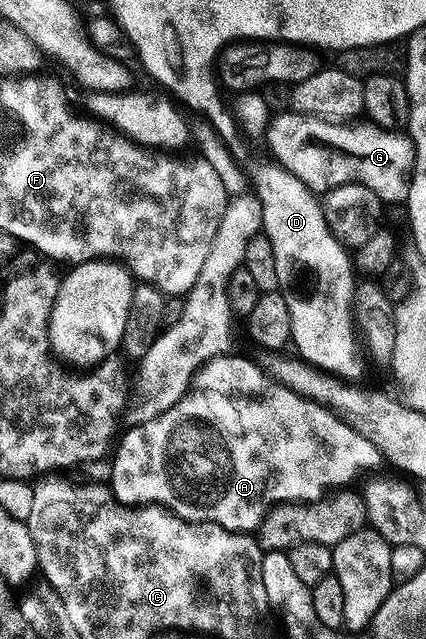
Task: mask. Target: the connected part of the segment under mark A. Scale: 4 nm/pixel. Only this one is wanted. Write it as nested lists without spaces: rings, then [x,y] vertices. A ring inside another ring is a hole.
[[[233,353],[219,354],[203,362],[194,373],[194,378],[190,381],[189,389],[179,397],[178,401],[171,402],[165,408],[163,414],[158,414],[155,418],[150,418],[147,422],[142,422],[139,426],[134,426],[122,438],[122,443],[113,451],[114,463],[110,466],[110,479],[108,485],[114,492],[118,501],[126,506],[138,506],[141,504],[157,504],[166,507],[173,514],[180,515],[181,518],[189,522],[215,522],[229,530],[240,530],[243,532],[257,531],[259,523],[271,506],[279,502],[291,501],[314,501],[323,497],[331,488],[346,488],[357,476],[358,470],[366,470],[369,466],[374,466],[380,462],[378,450],[364,440],[346,422],[342,421],[332,410],[313,402],[310,398],[300,396],[292,392],[284,384],[280,384],[266,373],[265,369],[257,361],[249,362],[246,358],[234,358]]]

